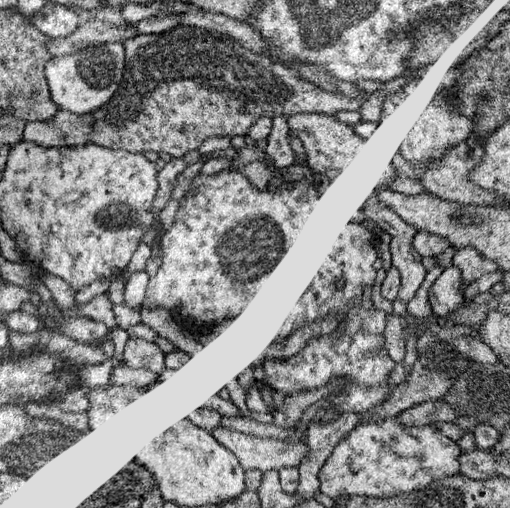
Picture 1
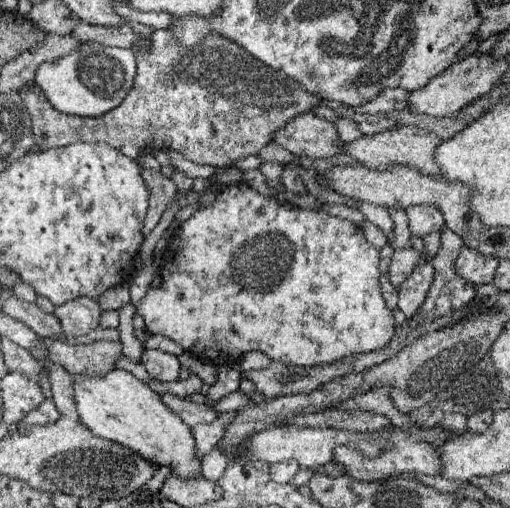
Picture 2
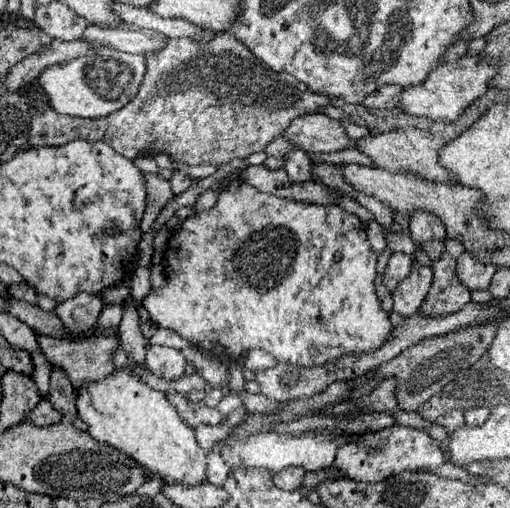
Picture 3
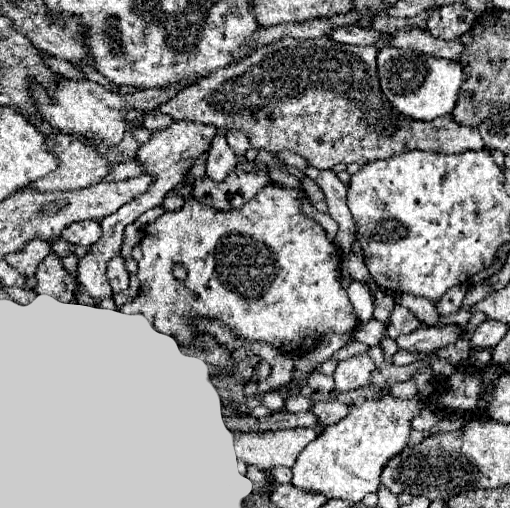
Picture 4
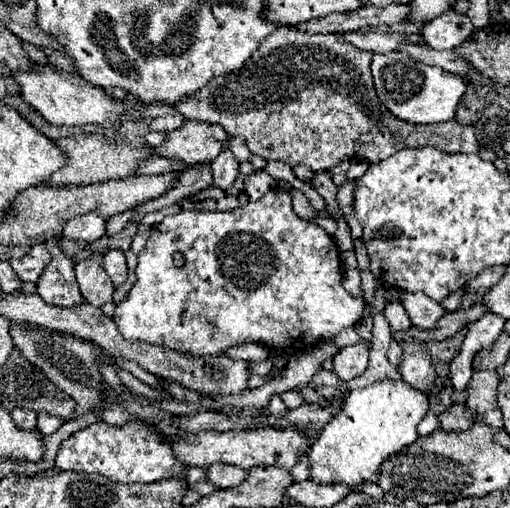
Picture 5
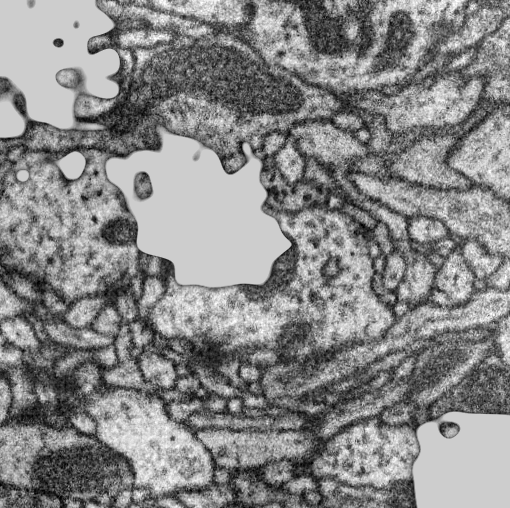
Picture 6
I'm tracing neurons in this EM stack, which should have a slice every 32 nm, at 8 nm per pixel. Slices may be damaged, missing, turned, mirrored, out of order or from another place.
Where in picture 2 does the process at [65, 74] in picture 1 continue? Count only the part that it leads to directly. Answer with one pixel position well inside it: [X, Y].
[95, 80]

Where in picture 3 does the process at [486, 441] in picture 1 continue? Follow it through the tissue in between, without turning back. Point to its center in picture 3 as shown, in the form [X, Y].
[475, 417]

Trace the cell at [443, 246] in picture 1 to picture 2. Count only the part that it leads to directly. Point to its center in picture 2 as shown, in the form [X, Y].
[424, 220]

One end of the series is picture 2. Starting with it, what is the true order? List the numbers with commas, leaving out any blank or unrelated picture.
2, 3, 5, 6, 4, 1

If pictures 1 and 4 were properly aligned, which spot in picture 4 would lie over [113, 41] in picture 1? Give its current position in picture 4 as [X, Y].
[389, 47]

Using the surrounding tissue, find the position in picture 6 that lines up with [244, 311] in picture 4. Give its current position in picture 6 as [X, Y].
[265, 311]

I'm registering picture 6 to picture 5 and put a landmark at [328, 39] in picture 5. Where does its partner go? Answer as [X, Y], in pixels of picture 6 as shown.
[178, 40]

